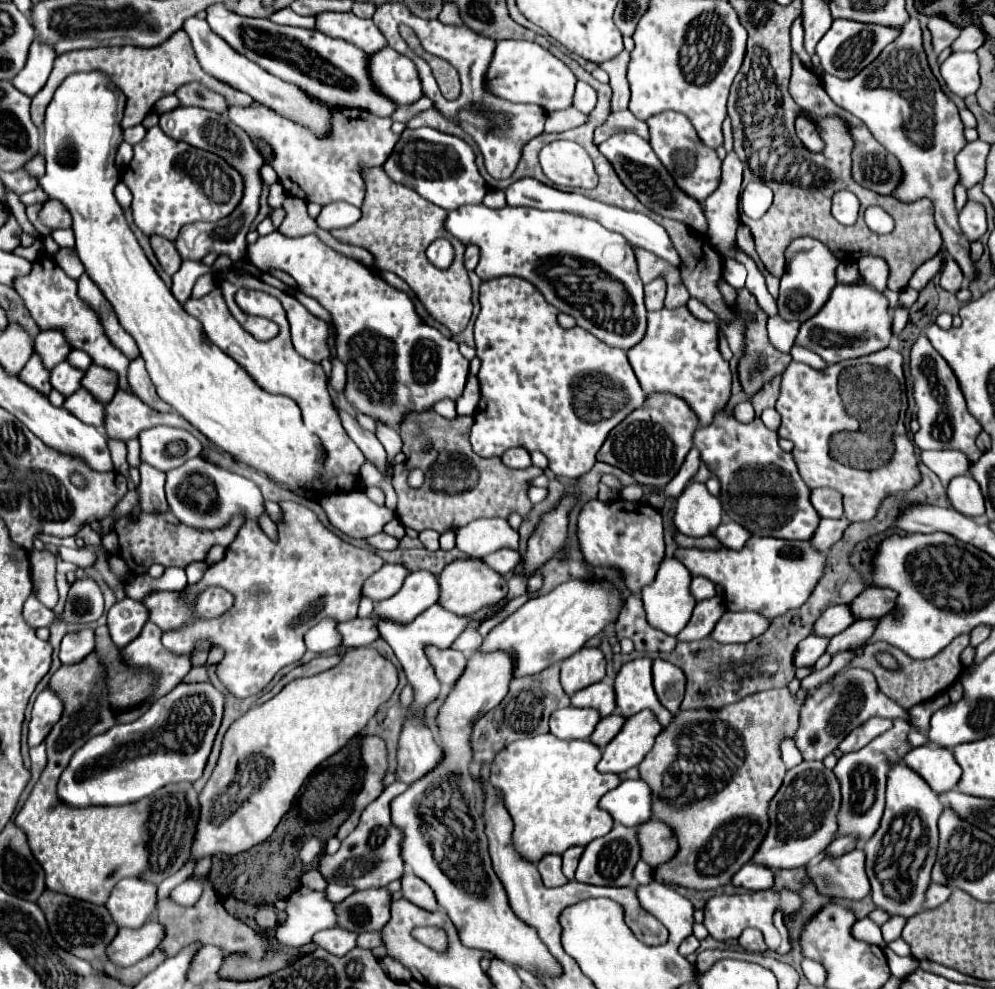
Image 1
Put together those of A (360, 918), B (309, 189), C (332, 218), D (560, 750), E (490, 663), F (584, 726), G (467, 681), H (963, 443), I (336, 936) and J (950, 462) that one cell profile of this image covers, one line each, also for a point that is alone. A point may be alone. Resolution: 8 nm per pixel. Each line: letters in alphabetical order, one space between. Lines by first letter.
A
B
C
D
E G
F
H
I
J

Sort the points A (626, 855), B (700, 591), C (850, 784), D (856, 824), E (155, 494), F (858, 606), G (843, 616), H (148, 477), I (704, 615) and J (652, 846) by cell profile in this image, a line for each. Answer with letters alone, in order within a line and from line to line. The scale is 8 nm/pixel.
A
B
C D
E H
F
G
I
J

